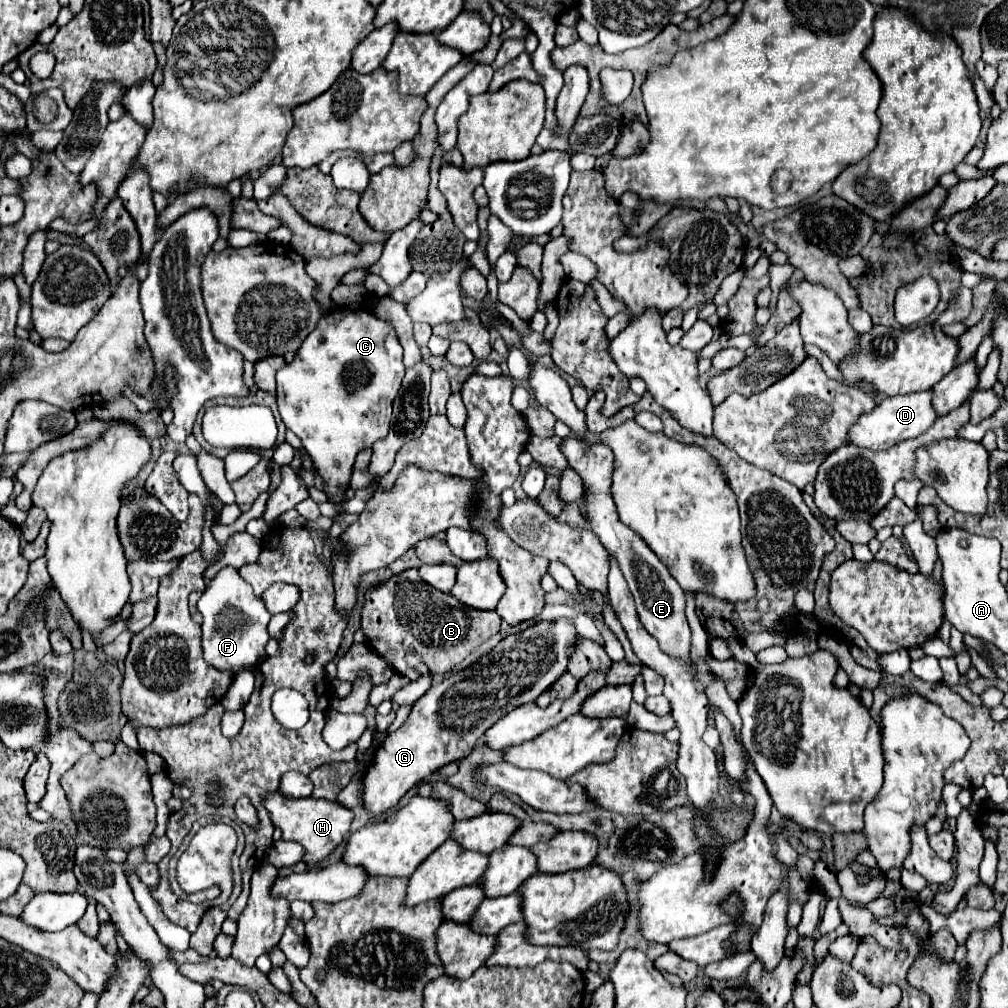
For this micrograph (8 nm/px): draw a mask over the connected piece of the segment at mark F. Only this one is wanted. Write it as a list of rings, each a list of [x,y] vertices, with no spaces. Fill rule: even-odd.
[[[223,567],[203,591],[197,603],[203,615],[203,659],[217,671],[227,671],[239,675],[241,671],[257,669],[259,663],[267,657],[265,645],[269,641],[267,625],[271,613],[267,611],[263,599],[253,595],[253,589],[239,577],[239,571],[233,567]]]

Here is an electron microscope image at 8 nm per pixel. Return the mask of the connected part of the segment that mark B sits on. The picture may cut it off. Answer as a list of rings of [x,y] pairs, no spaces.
[[[407,569],[383,585],[367,593],[367,601],[361,615],[361,631],[371,649],[391,661],[399,675],[411,681],[419,677],[417,671],[409,669],[403,655],[405,649],[413,647],[425,657],[425,665],[431,675],[445,675],[459,665],[473,649],[483,645],[499,633],[499,615],[495,611],[479,611],[461,605],[453,595],[441,593],[419,579],[417,569]]]

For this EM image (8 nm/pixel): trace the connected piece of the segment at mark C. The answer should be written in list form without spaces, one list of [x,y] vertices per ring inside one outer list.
[[[355,303],[355,305],[347,305],[347,307],[337,307],[333,309],[331,313],[327,313],[319,325],[307,335],[307,339],[303,341],[301,349],[297,351],[295,355],[295,361],[293,363],[287,363],[283,369],[277,371],[277,405],[279,405],[279,413],[281,413],[281,419],[283,423],[299,437],[302,446],[307,449],[307,453],[311,455],[311,461],[313,461],[313,467],[317,469],[317,473],[321,475],[323,479],[323,485],[325,485],[325,493],[329,497],[329,501],[333,503],[341,503],[343,501],[343,493],[347,491],[347,481],[349,481],[349,475],[351,475],[351,469],[353,469],[353,463],[355,463],[355,455],[361,451],[361,449],[369,449],[377,439],[385,437],[387,431],[389,431],[389,425],[391,425],[391,405],[393,405],[393,399],[401,387],[401,379],[405,375],[405,365],[403,365],[403,349],[399,345],[399,339],[393,331],[391,325],[387,325],[385,321],[379,321],[375,319],[373,315],[369,315],[363,305]]]

